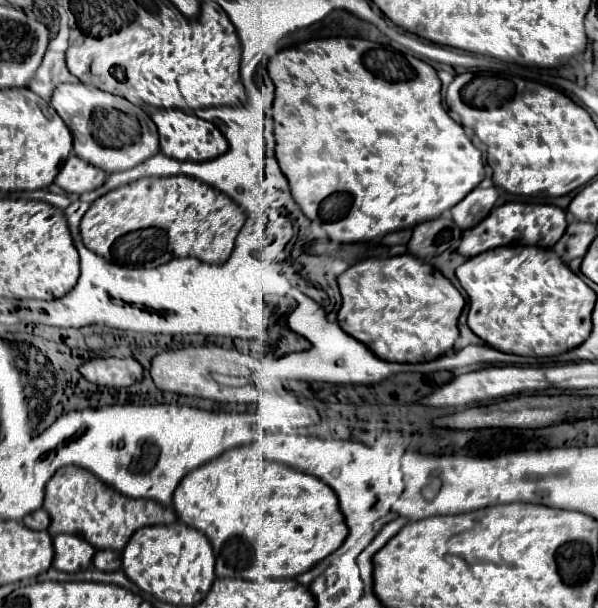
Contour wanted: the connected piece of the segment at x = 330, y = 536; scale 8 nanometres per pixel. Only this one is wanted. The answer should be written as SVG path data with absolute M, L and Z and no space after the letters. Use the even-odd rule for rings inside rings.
M234 447L222 457L188 473L174 491L174 511L190 527L208 537L216 555L216 577L238 579L286 579L310 571L324 557L332 555L348 537L334 491L314 475L290 469L288 465L262 457L248 457L244 447Z

